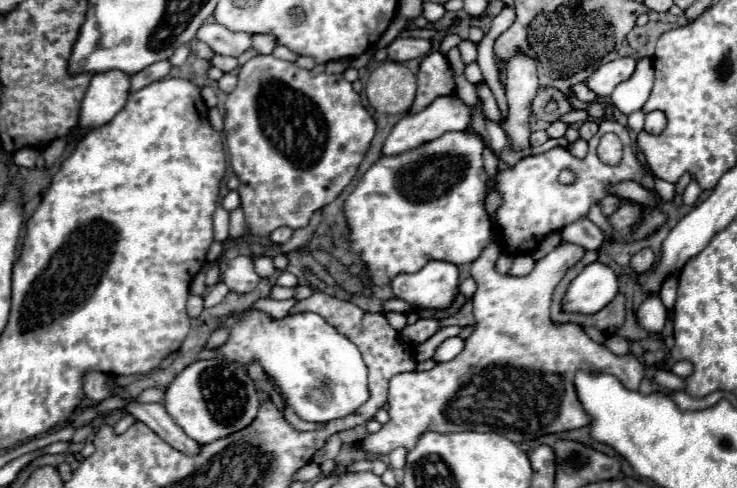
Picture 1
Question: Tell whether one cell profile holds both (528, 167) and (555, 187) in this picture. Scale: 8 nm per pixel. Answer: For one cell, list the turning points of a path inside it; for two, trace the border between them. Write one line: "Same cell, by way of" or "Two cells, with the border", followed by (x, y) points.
Same cell, by way of (533, 183)

